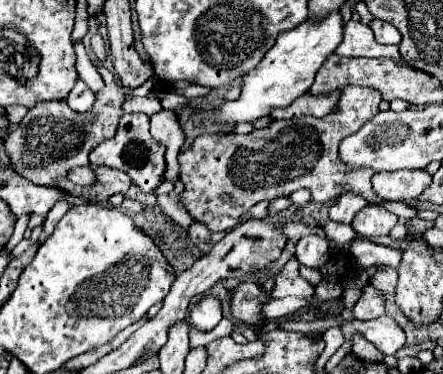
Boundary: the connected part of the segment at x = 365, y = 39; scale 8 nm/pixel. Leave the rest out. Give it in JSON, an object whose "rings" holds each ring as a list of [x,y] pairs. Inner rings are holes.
{"rings":[[[349,20],[345,24],[343,42],[337,48],[339,56],[363,56],[363,58],[389,58],[401,66],[407,66],[407,60],[401,58],[397,46],[379,44],[373,36],[373,30],[357,20]]]}

